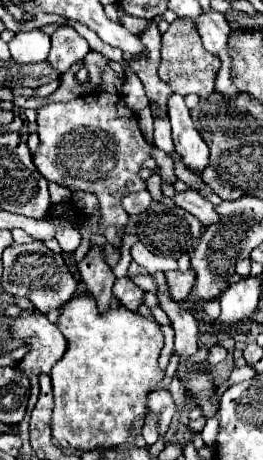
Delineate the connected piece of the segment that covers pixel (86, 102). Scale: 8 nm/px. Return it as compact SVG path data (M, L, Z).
M104 90L84 94L84 96L78 96L68 102L50 102L50 104L38 108L36 114L38 114L36 122L38 122L40 144L38 144L38 150L32 156L32 160L38 168L38 172L48 182L56 182L56 184L68 188L70 192L92 192L100 202L100 214L102 214L98 234L102 234L112 246L120 248L124 226L129 220L129 215L121 207L121 199L126 194L132 194L132 192L138 192L144 188L144 180L138 176L138 172L142 168L142 162L148 160L150 152L152 152L152 144L144 138L144 134L138 126L136 114L124 104L122 94L108 94Z

